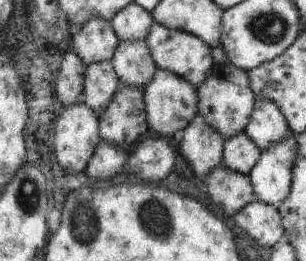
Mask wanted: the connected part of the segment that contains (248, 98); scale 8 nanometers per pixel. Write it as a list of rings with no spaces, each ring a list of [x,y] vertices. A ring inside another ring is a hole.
[[[231,62],[229,65],[214,65],[214,72],[197,88],[198,113],[223,138],[230,139],[236,134],[243,133],[254,109],[256,96],[250,87],[247,72],[237,68]]]

